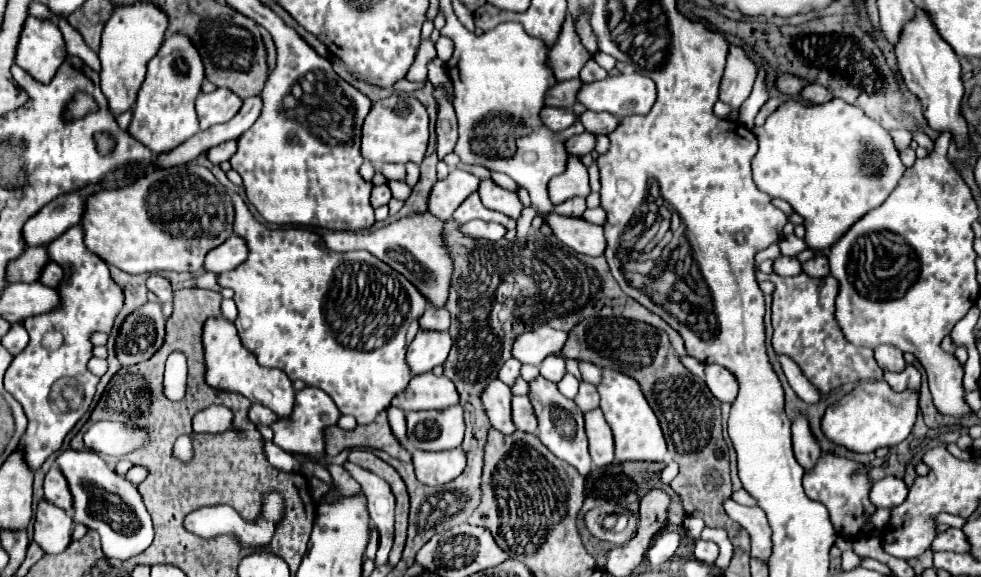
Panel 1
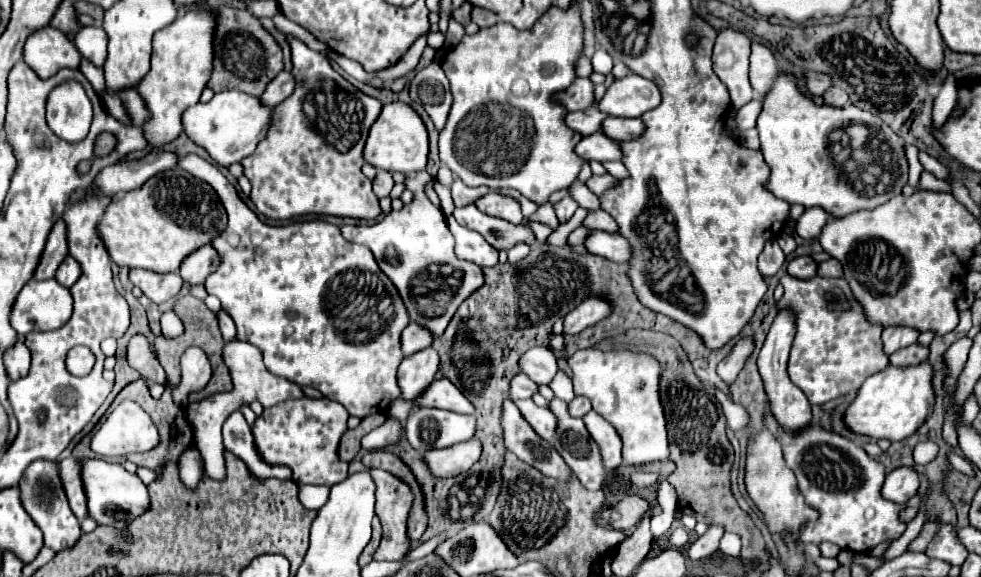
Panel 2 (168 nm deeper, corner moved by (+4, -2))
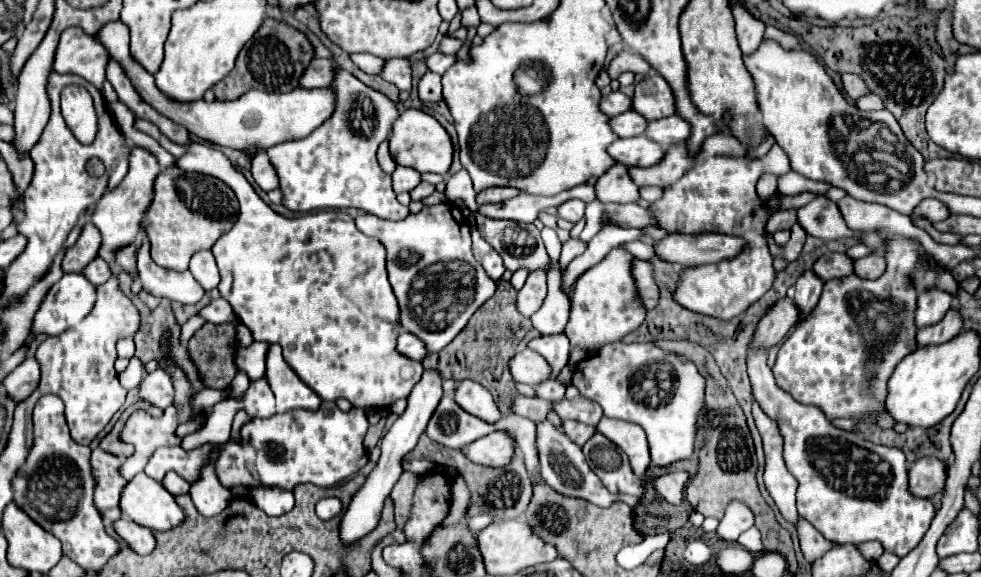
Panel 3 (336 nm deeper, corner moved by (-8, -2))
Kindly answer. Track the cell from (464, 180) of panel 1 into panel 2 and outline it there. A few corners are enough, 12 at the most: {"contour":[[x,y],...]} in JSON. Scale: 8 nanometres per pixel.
{"contour":[[460,178],[452,184],[452,198],[458,208],[474,204],[490,188],[464,186]]}

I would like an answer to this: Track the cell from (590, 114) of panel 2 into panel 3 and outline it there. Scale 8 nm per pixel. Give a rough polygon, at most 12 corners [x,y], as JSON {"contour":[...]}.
{"contour":[[628,110],[608,120],[620,138],[642,136],[646,118]]}

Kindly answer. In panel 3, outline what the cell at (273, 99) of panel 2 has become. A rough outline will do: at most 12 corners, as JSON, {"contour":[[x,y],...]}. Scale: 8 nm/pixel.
{"contour":[[314,58],[298,88],[328,88],[336,62]]}

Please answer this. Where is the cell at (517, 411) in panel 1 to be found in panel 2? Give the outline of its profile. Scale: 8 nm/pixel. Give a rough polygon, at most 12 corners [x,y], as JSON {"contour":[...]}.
{"contour":[[518,400],[522,416],[544,440],[554,438],[556,416],[532,400]]}

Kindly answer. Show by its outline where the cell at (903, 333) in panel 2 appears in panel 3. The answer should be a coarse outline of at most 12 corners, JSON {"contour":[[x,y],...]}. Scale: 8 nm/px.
{"contour":[[944,290],[918,294],[916,328],[938,324],[954,298]]}

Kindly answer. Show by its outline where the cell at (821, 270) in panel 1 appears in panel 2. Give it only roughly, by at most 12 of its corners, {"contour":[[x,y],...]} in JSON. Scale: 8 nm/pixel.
{"contour":[[830,258],[818,266],[818,276],[842,278],[840,262]]}

